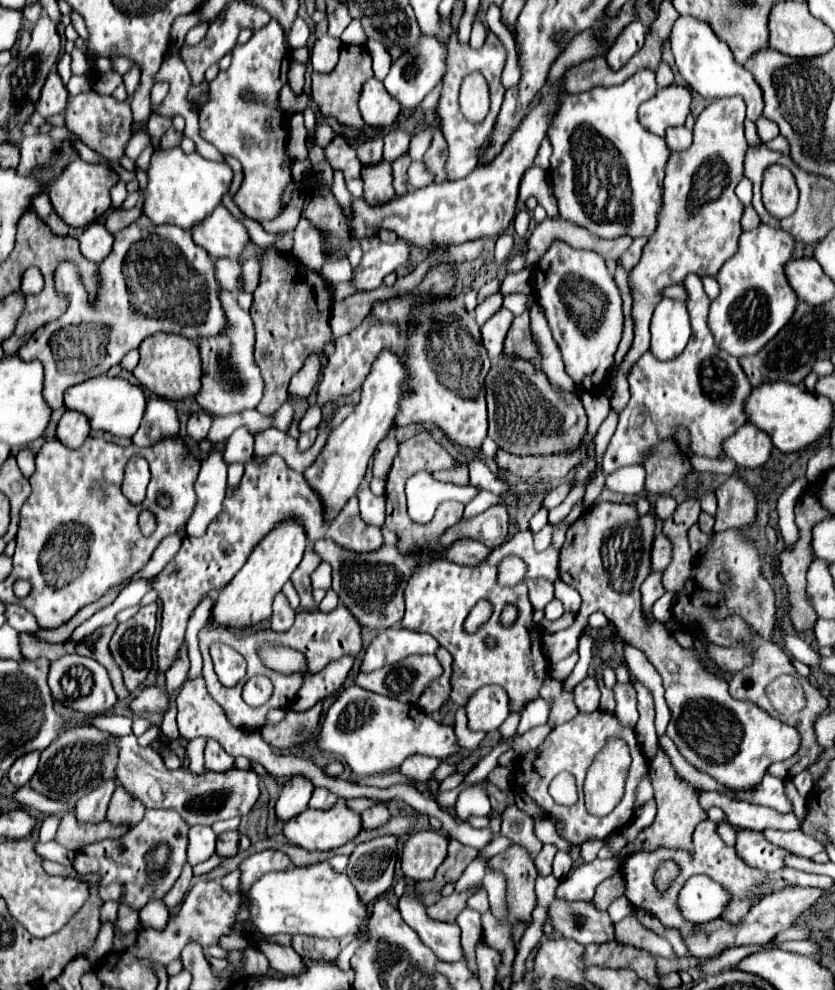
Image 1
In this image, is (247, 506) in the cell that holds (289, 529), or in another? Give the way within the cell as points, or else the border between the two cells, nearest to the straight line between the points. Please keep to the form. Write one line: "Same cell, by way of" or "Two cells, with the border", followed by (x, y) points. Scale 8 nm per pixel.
Two cells, with the border (242, 566), (246, 563), (246, 560), (249, 560), (256, 544), (281, 521), (291, 517), (297, 518), (306, 529), (306, 532)

